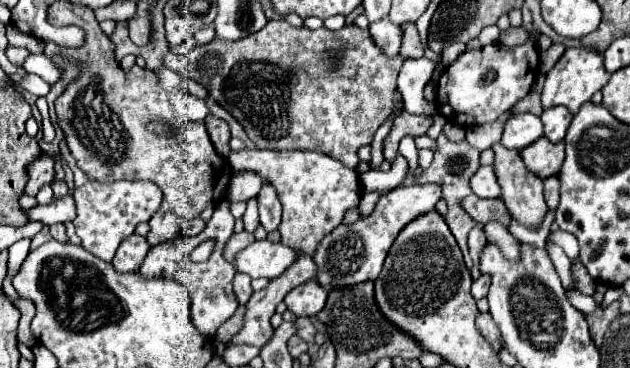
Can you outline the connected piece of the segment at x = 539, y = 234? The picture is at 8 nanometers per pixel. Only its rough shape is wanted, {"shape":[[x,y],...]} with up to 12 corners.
{"shape":[[553,211],[543,229],[525,229],[513,221],[511,231],[521,243],[543,249],[547,243]]}

